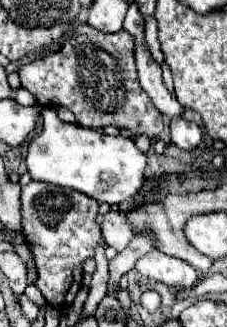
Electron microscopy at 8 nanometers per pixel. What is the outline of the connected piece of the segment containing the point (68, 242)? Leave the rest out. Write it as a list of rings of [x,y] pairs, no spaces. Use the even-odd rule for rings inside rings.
[[[30,181],[22,187],[24,235],[38,263],[36,287],[42,291],[48,305],[58,311],[64,311],[74,303],[74,297],[82,287],[82,263],[88,257],[94,257],[94,249],[102,243],[102,229],[96,223],[96,215],[98,201],[84,193],[42,181]]]

